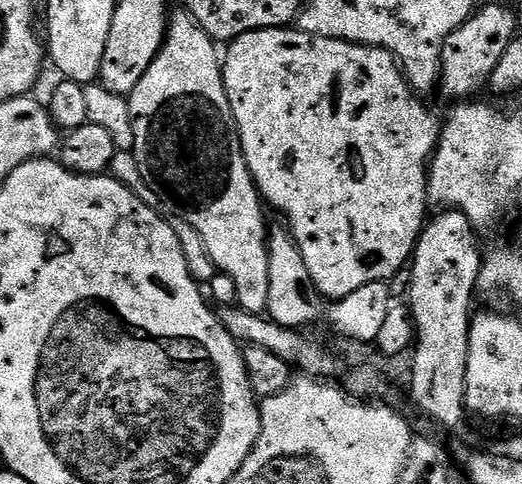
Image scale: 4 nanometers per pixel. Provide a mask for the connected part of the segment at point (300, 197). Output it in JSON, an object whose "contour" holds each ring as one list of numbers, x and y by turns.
{"contour":[[292,29,251,31,231,40,229,47,232,48,229,49,228,56,225,54,222,59,222,70,232,118,236,121,236,134,240,137,240,151,246,157,246,165,256,183,256,190,260,192,261,200,271,210,273,207,274,210,280,211,281,217,288,222,286,230,296,243,302,261,306,261,306,269,310,269,313,287,325,300,339,301,371,283,392,281,403,267,405,270,406,264,411,260,416,242,429,218,429,164,440,144,441,117,439,119,434,112,427,111,418,100,412,99,414,91,404,78,400,64,390,52,383,51,381,47,362,47,358,43,344,43,341,39,305,37]]}

